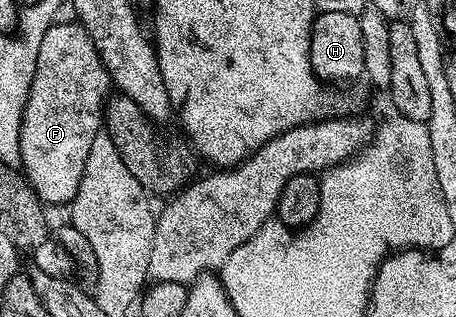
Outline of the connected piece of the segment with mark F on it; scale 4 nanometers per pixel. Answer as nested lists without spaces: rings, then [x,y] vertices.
[[[56,21],[41,40],[41,48],[35,61],[33,84],[29,88],[19,129],[18,165],[35,195],[48,207],[66,207],[77,196],[81,176],[85,172],[85,160],[89,160],[89,148],[93,148],[93,136],[101,133],[103,108],[113,90],[109,72],[100,60],[99,53],[95,51],[89,32],[78,21],[70,21]]]

